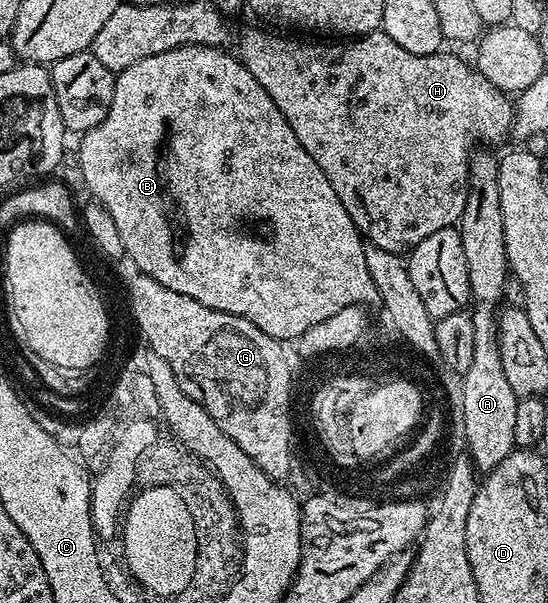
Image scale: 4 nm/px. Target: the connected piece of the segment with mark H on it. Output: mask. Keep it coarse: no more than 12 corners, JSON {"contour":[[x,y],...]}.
{"contour":[[247,30],[269,92],[370,245],[458,223],[512,99],[376,32]]}

